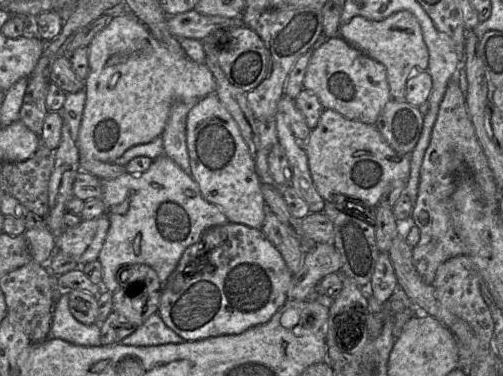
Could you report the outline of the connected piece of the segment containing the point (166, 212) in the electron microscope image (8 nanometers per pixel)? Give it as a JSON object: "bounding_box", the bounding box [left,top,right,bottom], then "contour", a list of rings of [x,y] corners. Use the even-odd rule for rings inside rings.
{"bounding_box":[98,154,228,294],"contour":[[[165,154],[153,160],[150,168],[142,174],[125,173],[117,178],[102,181],[100,199],[103,201],[104,215],[108,217],[110,226],[98,261],[102,265],[101,284],[103,289],[112,294],[119,287],[116,274],[122,271],[125,265],[147,265],[153,268],[158,274],[162,290],[165,289],[167,281],[184,251],[199,242],[204,231],[215,226],[223,226],[228,222],[217,205],[209,203],[203,198],[194,178]]]}

